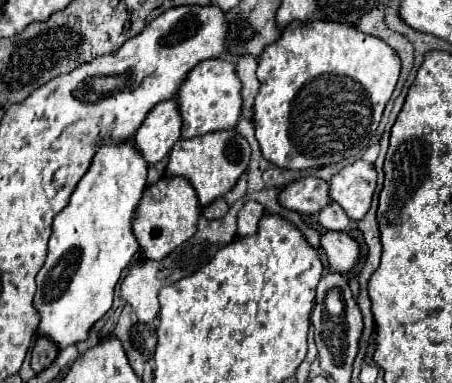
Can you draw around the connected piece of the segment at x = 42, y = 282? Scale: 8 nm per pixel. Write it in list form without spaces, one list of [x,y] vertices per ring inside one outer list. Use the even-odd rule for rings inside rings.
[[[126,141],[122,145],[104,145],[98,149],[88,173],[78,181],[70,203],[54,217],[52,223],[52,235],[48,243],[48,257],[42,265],[42,269],[36,275],[36,295],[34,305],[40,313],[38,333],[54,339],[54,343],[60,349],[66,349],[70,345],[76,345],[78,341],[84,341],[94,327],[96,321],[100,321],[114,301],[114,289],[120,279],[120,273],[130,263],[134,253],[138,253],[138,241],[132,233],[132,221],[138,209],[138,203],[142,199],[142,193],[146,189],[146,167],[148,163],[138,153],[136,145],[132,141]]]

